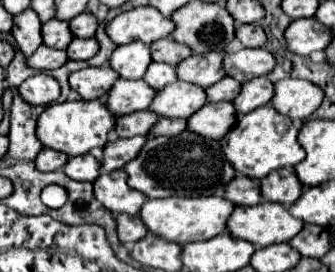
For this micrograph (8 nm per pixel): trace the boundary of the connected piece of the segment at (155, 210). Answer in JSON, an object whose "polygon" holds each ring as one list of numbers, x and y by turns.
{"polygon":[[215,195,213,197,185,197,185,199,147,199,139,211,139,217,145,223,145,227,157,237,163,237,165,241,171,241,177,245,185,245,191,241,213,239,215,235,223,233,225,219,229,219,233,209,235,209,233,203]]}

